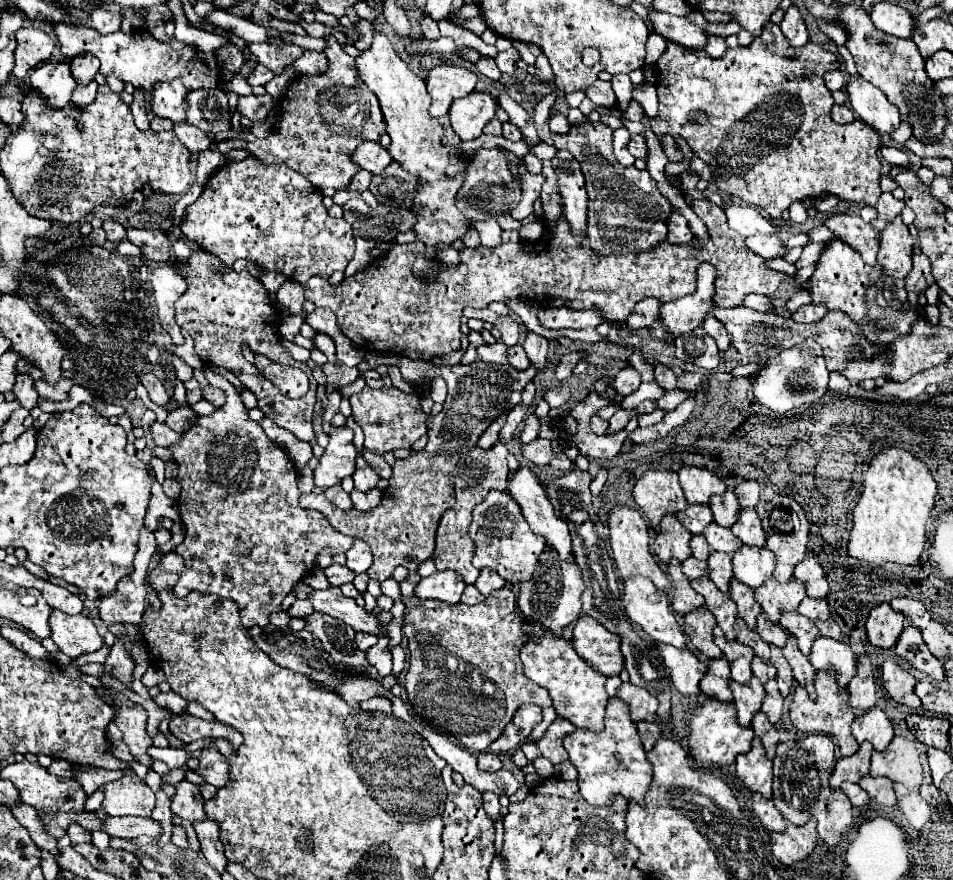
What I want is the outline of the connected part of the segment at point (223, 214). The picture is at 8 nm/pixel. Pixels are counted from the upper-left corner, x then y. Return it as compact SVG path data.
M255 157L245 161L227 161L203 185L201 197L187 207L187 219L181 223L183 235L213 253L225 267L233 267L235 259L251 259L263 271L281 271L289 281L305 285L313 275L329 277L333 271L345 271L353 259L355 239L345 219L331 219L323 207L323 195L303 175L287 165L263 165Z

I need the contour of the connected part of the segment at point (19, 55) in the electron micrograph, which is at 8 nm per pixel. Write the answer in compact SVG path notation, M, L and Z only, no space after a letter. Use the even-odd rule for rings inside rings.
M19 29L13 75L25 79L37 65L47 61L55 49L55 41L41 29Z

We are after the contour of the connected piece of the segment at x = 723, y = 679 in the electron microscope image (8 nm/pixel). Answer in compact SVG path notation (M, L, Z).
M725 657L721 659L713 659L709 661L709 669L705 673L705 677L701 679L701 691L711 697L711 699L719 699L719 701L731 701L731 689L729 689L729 661L725 661Z

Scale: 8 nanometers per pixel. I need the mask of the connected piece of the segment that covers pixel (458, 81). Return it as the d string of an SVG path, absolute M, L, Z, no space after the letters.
M437 65L429 71L425 83L427 83L429 97L431 97L429 113L433 117L441 117L441 115L447 115L455 99L465 97L467 93L475 89L477 75L463 67Z

